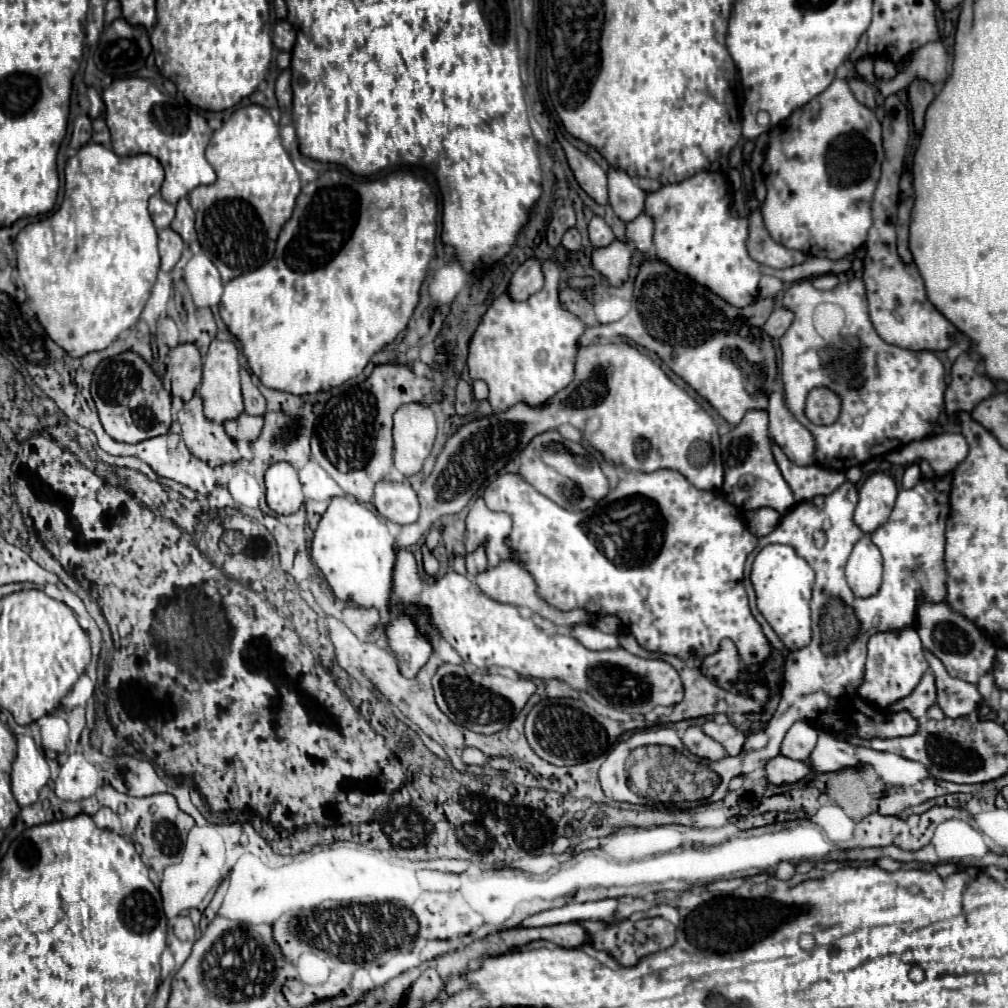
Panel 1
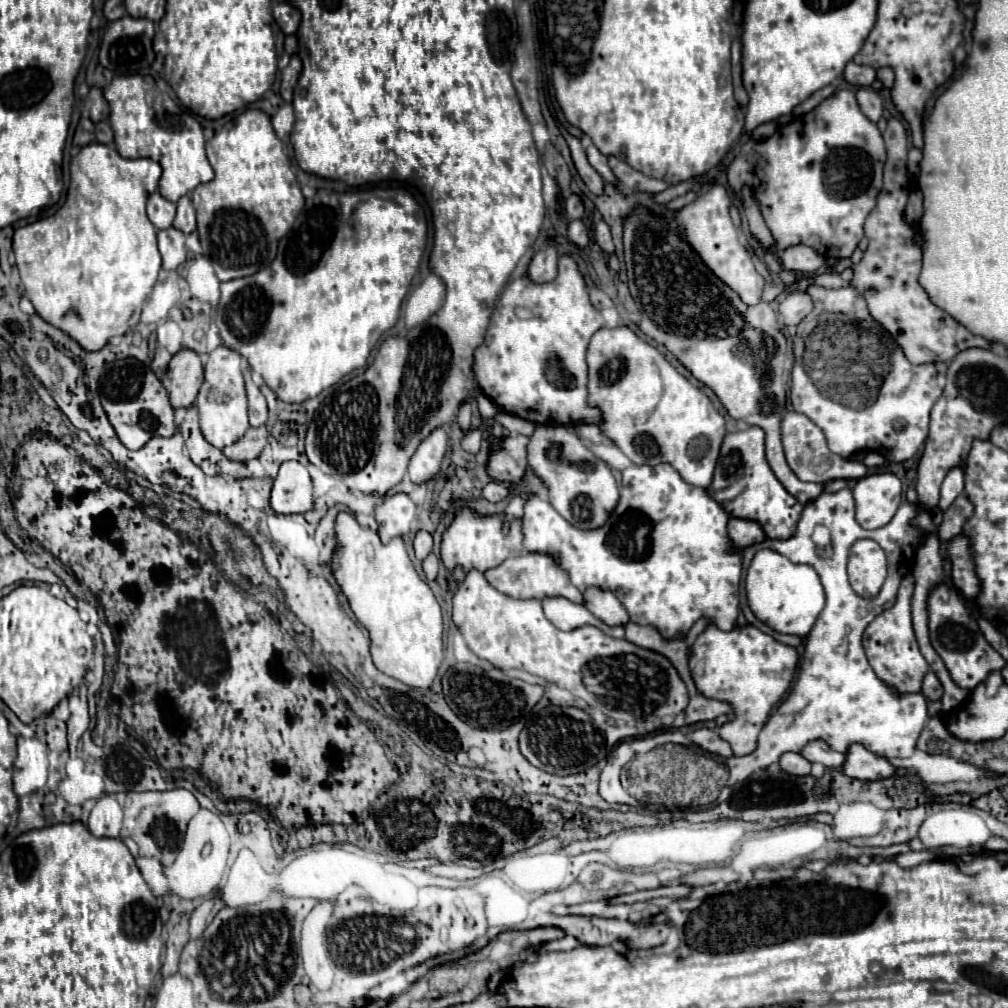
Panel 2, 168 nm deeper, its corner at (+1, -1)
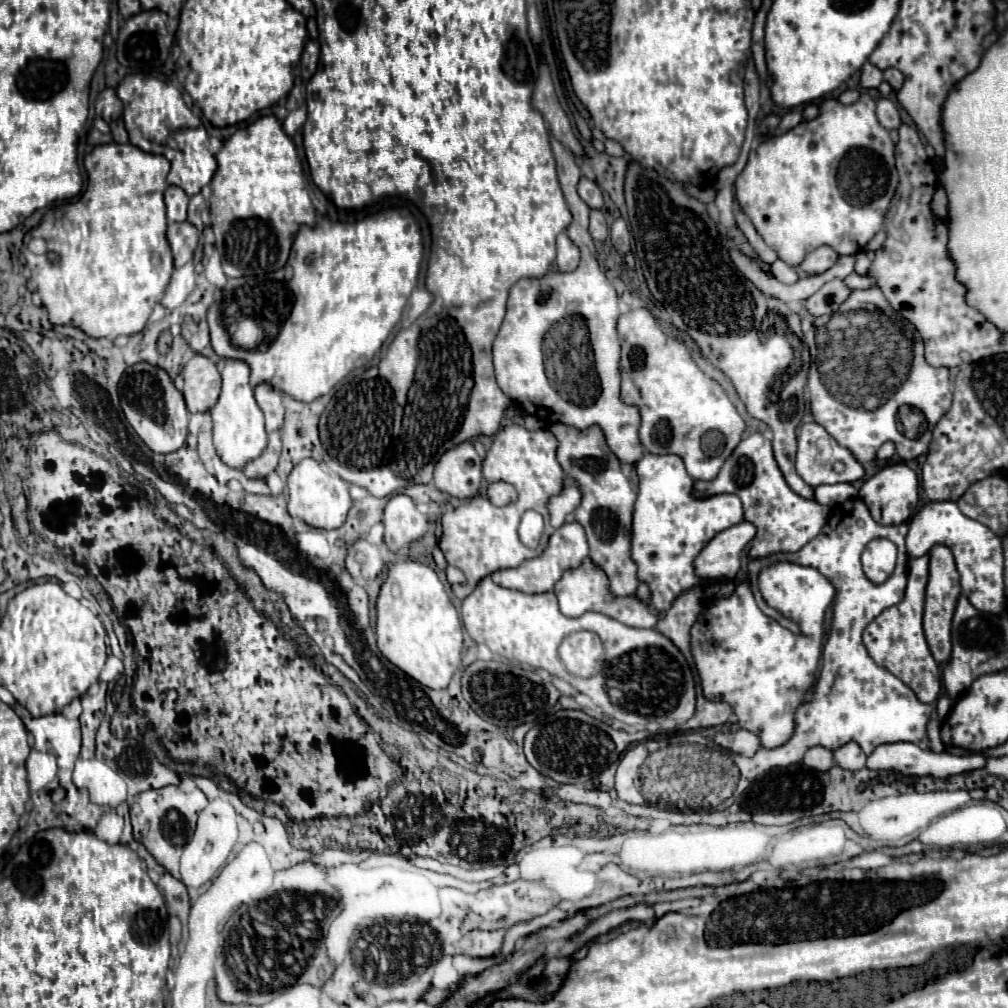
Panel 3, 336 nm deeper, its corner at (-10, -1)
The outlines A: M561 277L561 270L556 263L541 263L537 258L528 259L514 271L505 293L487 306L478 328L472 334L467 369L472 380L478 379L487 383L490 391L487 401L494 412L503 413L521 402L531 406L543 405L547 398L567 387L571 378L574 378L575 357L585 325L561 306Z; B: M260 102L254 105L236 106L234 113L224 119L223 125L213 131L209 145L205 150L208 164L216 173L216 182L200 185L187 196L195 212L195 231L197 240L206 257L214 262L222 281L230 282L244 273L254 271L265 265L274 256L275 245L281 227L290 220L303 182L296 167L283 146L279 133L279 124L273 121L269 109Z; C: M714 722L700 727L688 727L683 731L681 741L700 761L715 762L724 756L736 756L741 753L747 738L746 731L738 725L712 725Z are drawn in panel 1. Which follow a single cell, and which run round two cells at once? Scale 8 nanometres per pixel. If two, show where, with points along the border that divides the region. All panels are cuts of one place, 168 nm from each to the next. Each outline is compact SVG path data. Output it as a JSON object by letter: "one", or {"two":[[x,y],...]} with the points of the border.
{"A":{"two":[[542,263],[540,267],[543,282],[537,291],[518,301],[512,300],[505,291]]},"B":"one","C":{"two":[[701,728],[705,734],[713,738],[723,748],[727,755]]}}

